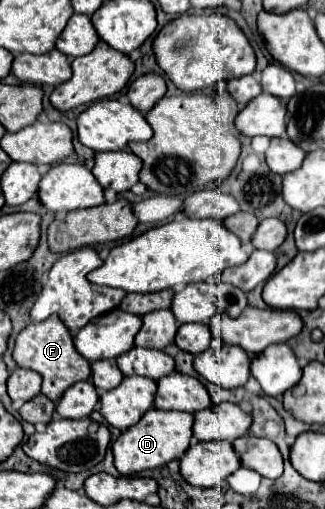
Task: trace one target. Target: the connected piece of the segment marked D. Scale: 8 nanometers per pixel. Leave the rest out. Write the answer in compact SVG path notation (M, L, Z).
M149 408L135 426L121 432L121 436L113 442L111 450L113 450L113 458L115 458L115 468L123 476L133 476L143 470L159 468L159 466L167 464L169 460L179 460L185 454L185 450L189 448L189 440L193 436L191 426L193 426L193 414L189 414L189 412Z

